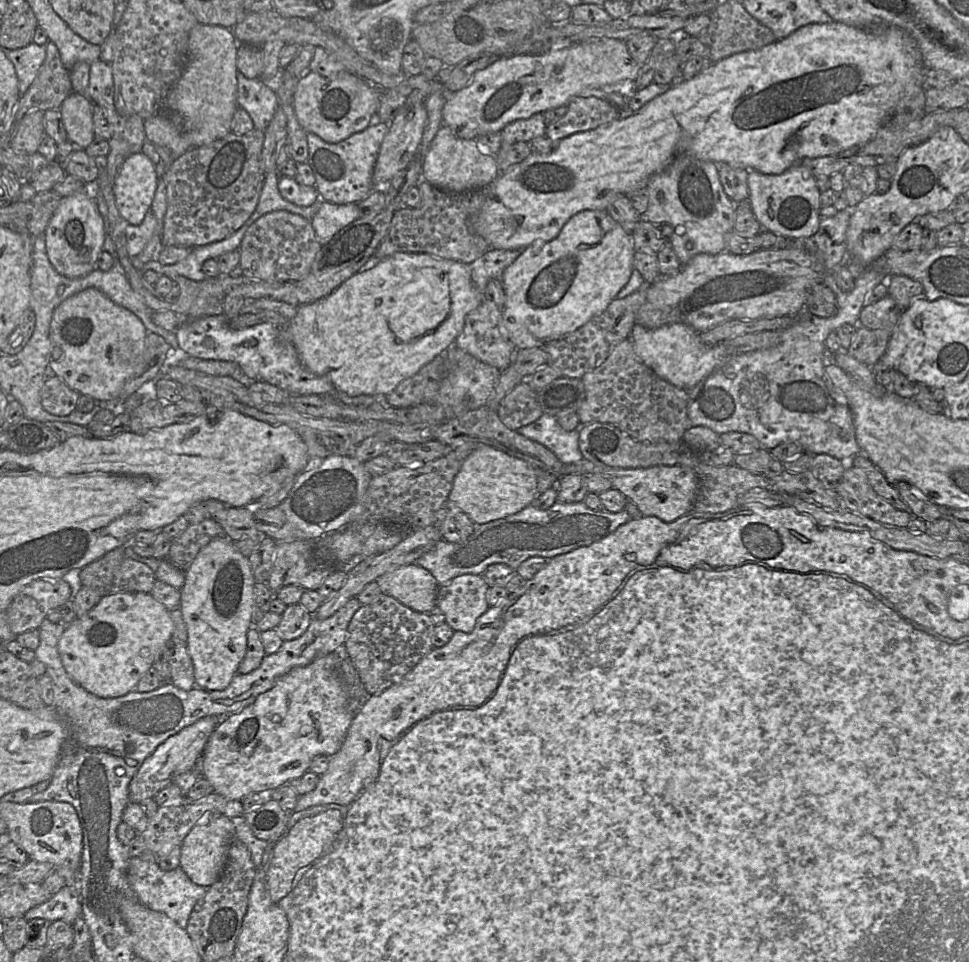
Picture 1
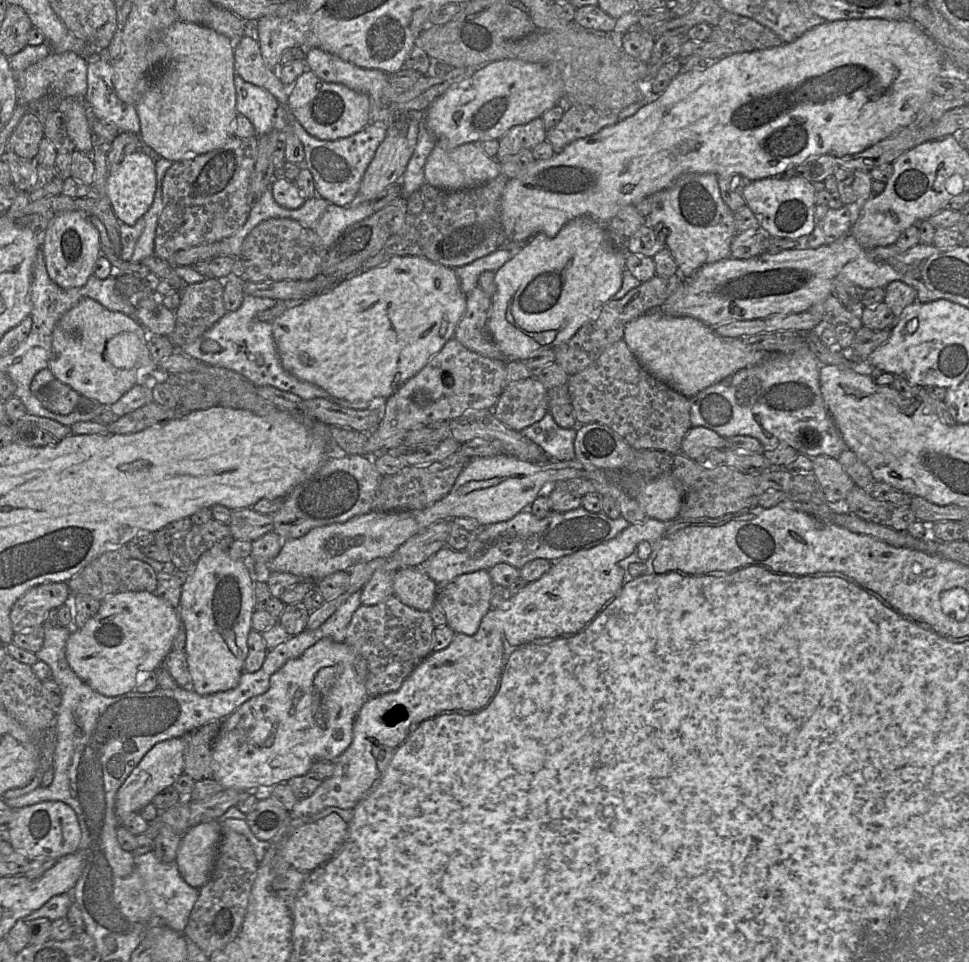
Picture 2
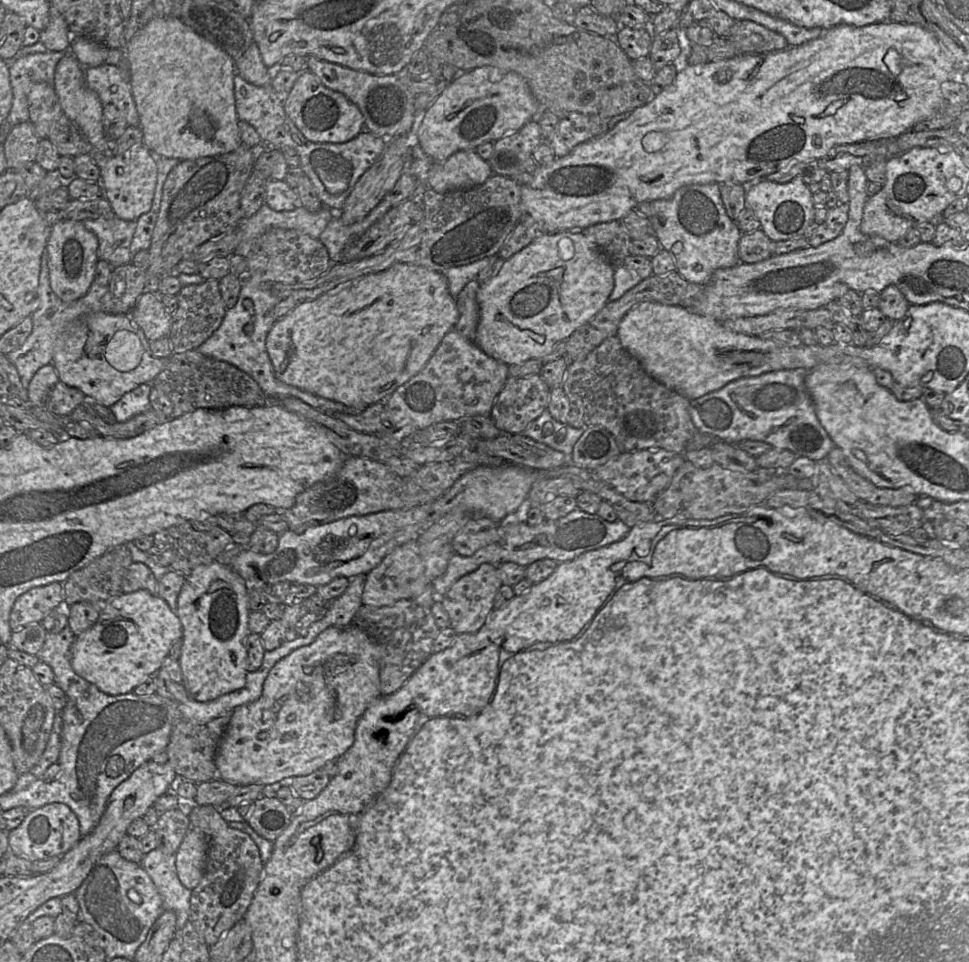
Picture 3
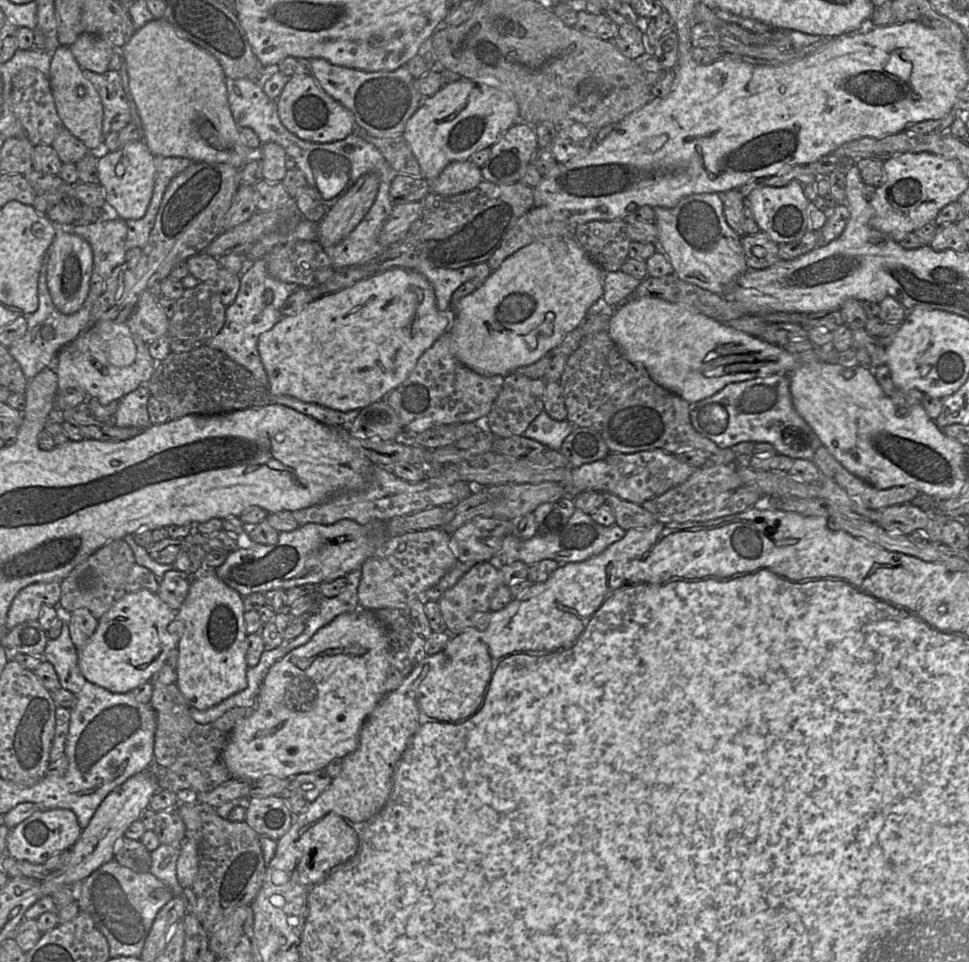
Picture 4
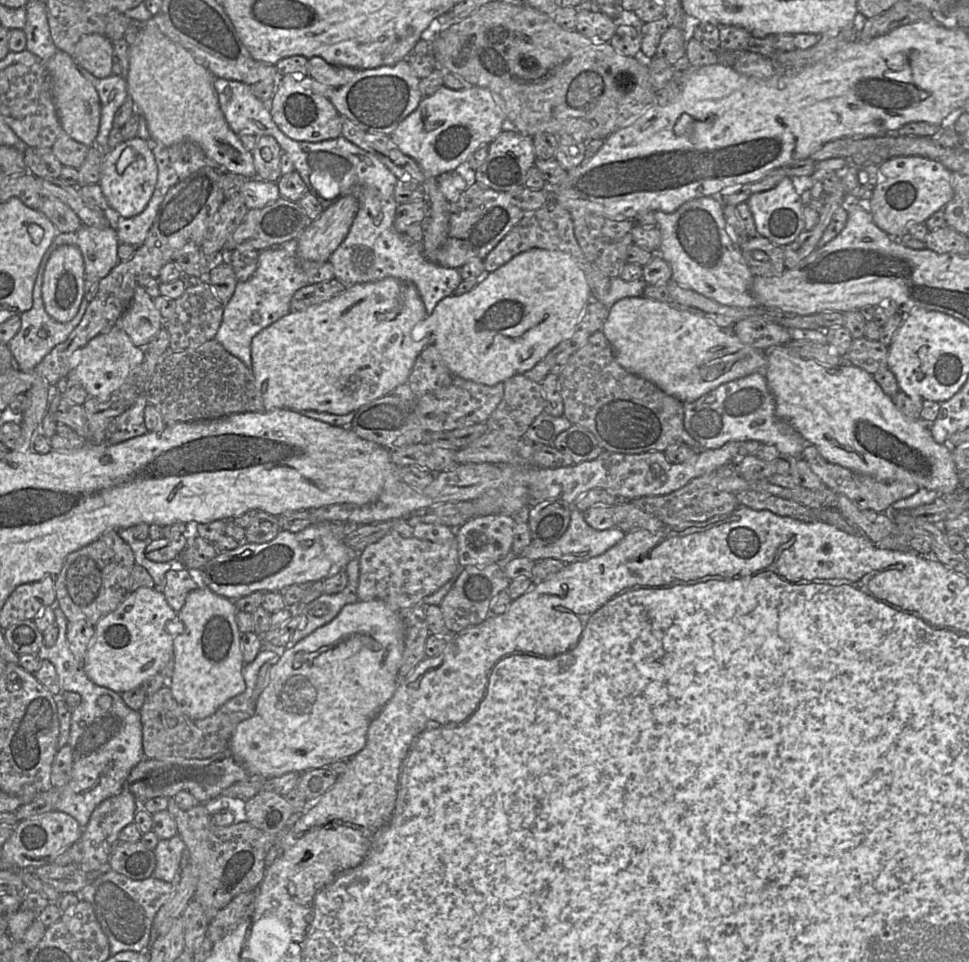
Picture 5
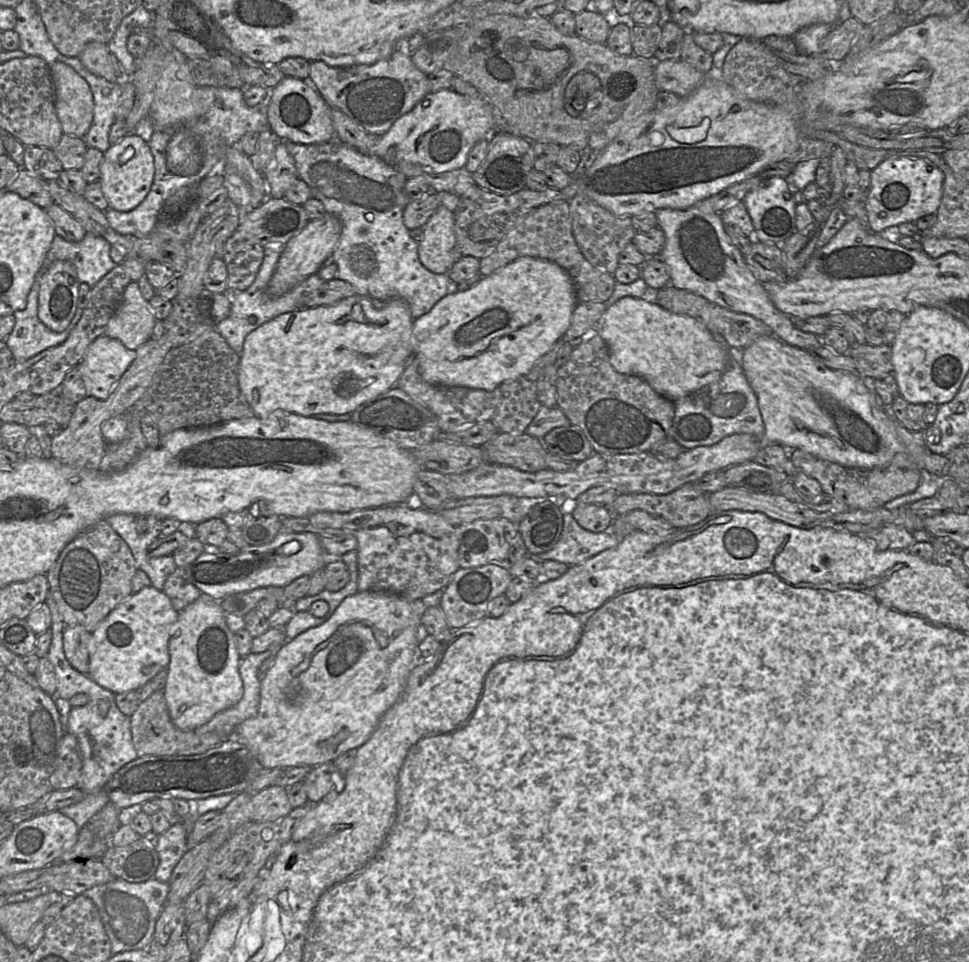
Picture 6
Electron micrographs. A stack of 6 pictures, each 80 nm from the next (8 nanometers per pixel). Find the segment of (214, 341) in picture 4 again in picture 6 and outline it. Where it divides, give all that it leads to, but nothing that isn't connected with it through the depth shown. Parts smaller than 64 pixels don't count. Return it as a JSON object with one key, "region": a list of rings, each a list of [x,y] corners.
{"region":[[[272,242],[264,246],[264,257],[253,283],[245,290],[230,291],[230,314],[215,325],[215,330],[239,355],[243,350],[244,340],[251,331],[280,314],[302,309],[305,297],[326,282],[317,273],[313,273],[283,295],[278,297],[269,296],[266,289],[284,246],[285,244],[280,242]]]}

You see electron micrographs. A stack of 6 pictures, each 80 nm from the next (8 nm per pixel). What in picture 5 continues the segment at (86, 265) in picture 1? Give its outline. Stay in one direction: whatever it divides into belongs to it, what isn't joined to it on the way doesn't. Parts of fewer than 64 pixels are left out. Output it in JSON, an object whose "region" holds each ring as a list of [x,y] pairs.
{"region":[[[61,245],[51,254],[43,277],[42,297],[46,312],[58,322],[68,322],[75,317],[84,297],[86,280],[84,260],[75,245]]]}

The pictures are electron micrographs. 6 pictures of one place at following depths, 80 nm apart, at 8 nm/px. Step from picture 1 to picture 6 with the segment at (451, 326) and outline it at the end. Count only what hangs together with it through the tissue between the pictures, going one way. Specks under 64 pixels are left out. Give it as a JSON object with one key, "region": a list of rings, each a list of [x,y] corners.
{"region":[[[354,294],[331,305],[302,308],[280,314],[263,323],[246,336],[239,361],[238,381],[240,390],[254,410],[255,417],[266,418],[277,409],[297,413],[302,416],[314,416],[322,413],[352,413],[358,406],[388,391],[397,383],[412,359],[411,333],[413,320],[414,318],[411,315],[408,304],[402,299],[381,301],[360,294]]]}

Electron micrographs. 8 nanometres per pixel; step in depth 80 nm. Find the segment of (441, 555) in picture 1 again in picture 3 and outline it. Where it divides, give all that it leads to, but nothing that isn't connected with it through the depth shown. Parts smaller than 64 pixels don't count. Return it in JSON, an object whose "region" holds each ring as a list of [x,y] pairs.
{"region":[[[578,507],[563,518],[544,520],[536,526],[529,526],[521,521],[500,523],[496,542],[479,549],[471,556],[454,553],[449,559],[445,572],[432,582],[432,588],[437,598],[442,597],[455,581],[484,563],[497,566],[505,562],[514,562],[526,568],[531,563],[542,559],[552,559],[557,563],[572,561],[586,552],[620,541],[630,529],[619,519],[608,522],[597,514],[586,513]]]}

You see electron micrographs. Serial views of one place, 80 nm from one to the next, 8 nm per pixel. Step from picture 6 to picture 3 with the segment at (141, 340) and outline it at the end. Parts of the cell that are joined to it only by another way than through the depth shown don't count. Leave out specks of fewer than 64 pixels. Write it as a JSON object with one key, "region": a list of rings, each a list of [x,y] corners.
{"region":[[[144,291],[130,312],[132,322],[140,328],[148,341],[169,335],[171,315],[160,300],[159,293]]]}

